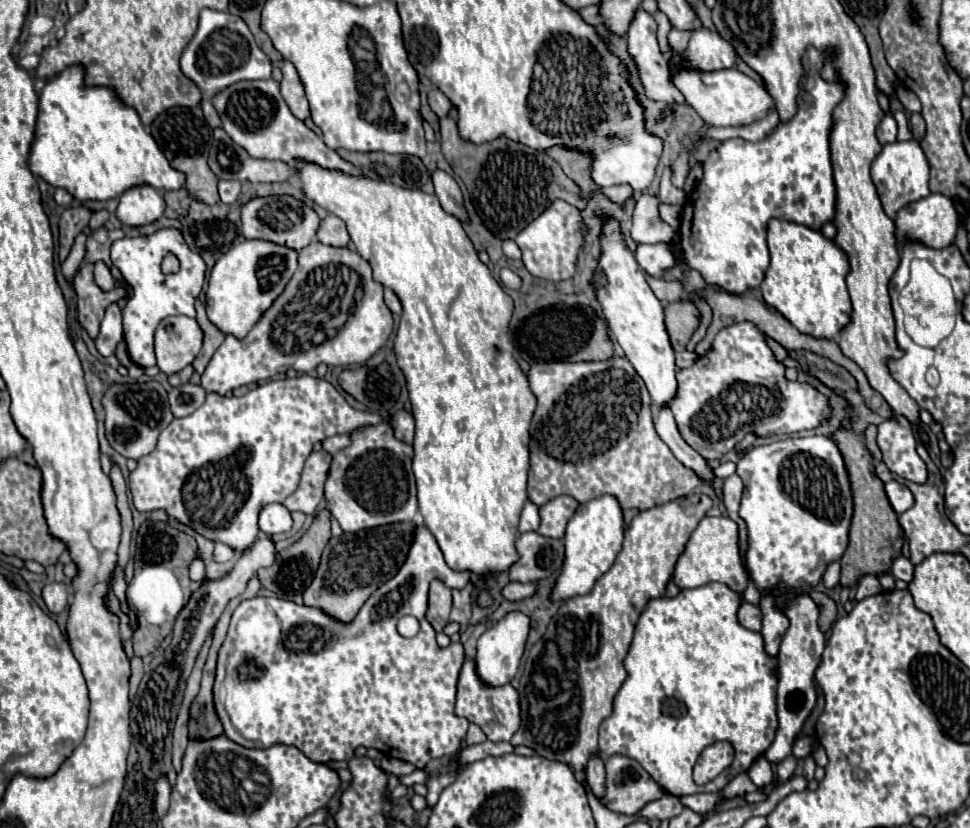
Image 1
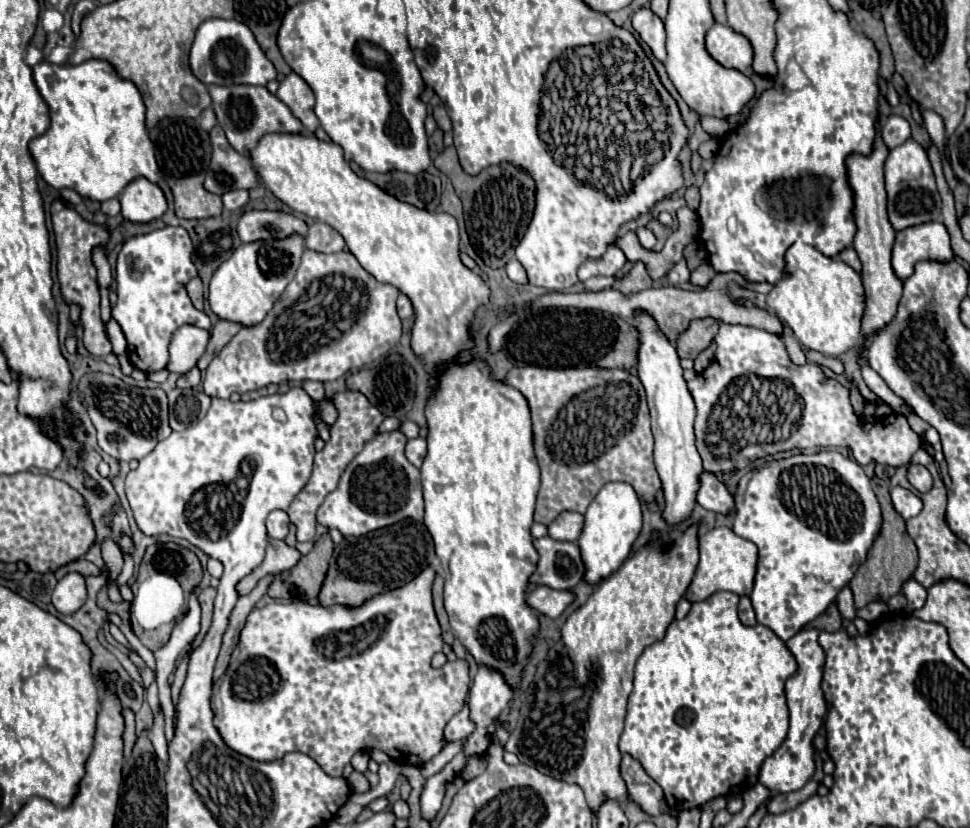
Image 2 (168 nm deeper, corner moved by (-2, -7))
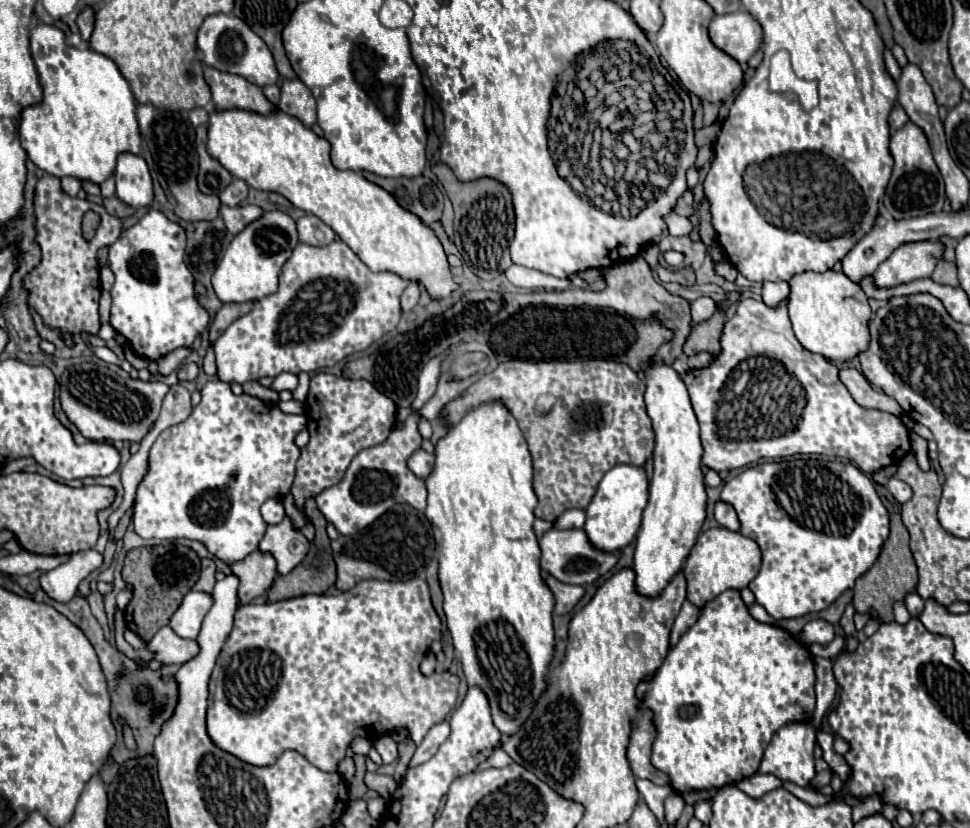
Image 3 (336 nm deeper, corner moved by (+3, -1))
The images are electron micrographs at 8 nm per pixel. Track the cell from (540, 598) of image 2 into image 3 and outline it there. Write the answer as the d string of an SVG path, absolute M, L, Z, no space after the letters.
M545 576L545 584L549 586L549 590L551 590L553 596L555 596L555 614L571 612L573 606L581 600L581 596L583 596L583 592L585 592L585 590L581 590L581 586L557 582L553 576Z

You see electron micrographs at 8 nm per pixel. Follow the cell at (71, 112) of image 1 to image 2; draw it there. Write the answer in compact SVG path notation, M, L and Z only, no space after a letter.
M46 60L38 62L34 68L34 80L50 106L50 128L30 142L30 152L36 160L40 176L56 190L74 188L80 196L90 200L110 200L116 198L128 182L138 176L158 182L158 164L154 156L154 144L148 138L144 124L144 102L130 80L122 80L114 66L106 60L88 60L78 66L72 64L50 64Z

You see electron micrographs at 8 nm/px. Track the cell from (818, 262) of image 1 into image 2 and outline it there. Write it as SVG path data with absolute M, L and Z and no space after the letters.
M794 244L786 252L786 272L790 278L780 280L766 298L768 310L790 324L796 338L808 350L826 356L842 356L854 348L862 334L860 322L864 314L864 286L860 276L842 260L832 260L804 244Z

